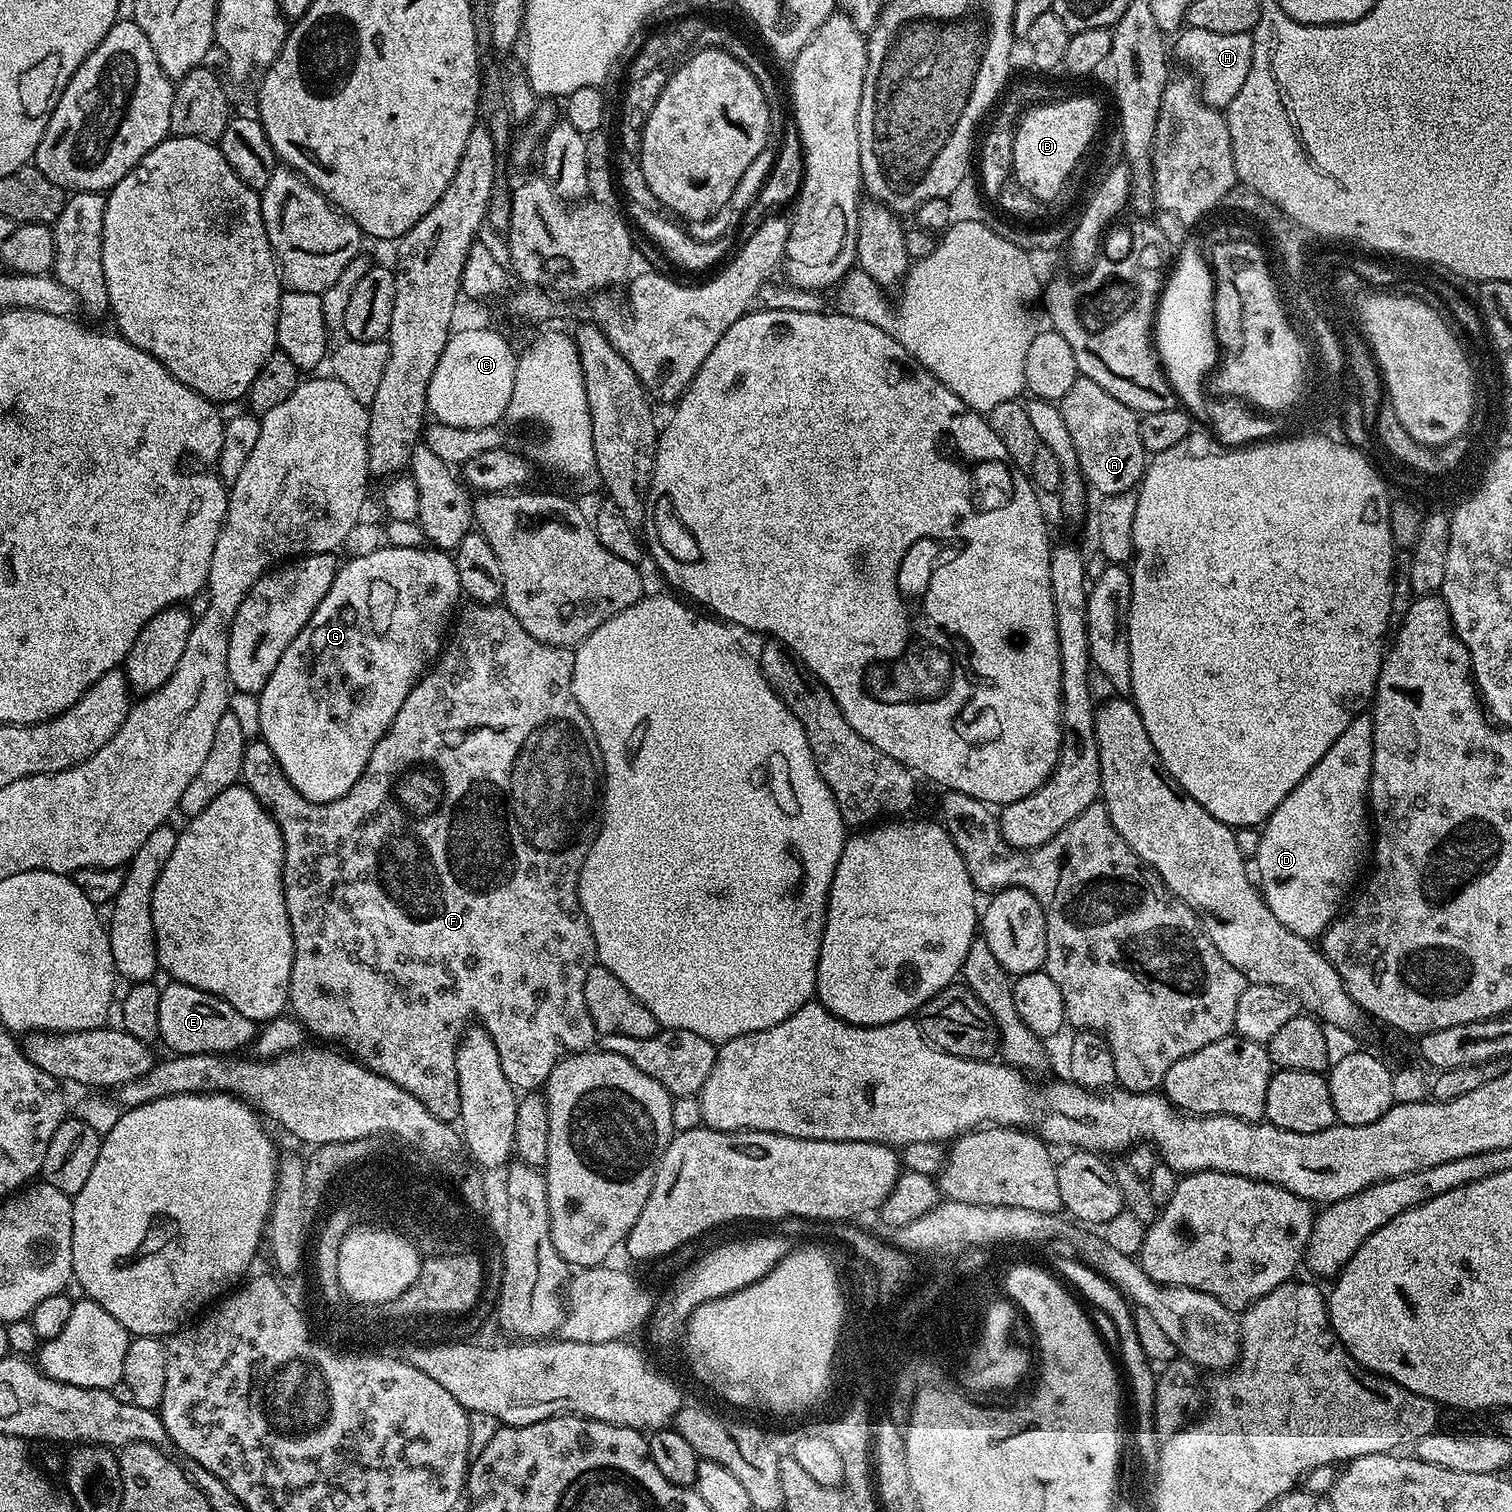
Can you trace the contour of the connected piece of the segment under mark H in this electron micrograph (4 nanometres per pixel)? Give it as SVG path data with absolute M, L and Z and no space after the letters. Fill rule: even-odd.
M1185 27L1175 37L1174 56L1188 64L1187 71L1195 76L1200 86L1200 94L1211 108L1224 110L1242 90L1242 84L1250 72L1252 61L1252 38L1247 32L1242 34L1214 34L1214 30L1198 30Z

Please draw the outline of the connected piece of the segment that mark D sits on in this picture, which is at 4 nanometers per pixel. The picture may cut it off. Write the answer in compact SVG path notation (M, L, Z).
M1361 714L1354 717L1350 722L1350 726L1346 726L1346 730L1342 730L1342 734L1338 734L1334 746L1330 746L1330 750L1326 750L1326 754L1322 754L1322 758L1318 758L1314 770L1310 770L1310 774L1306 774L1306 778L1302 778L1302 780L1294 786L1294 790L1290 790L1290 794L1286 794L1286 798L1282 798L1280 805L1268 815L1268 819L1265 820L1262 825L1260 845L1254 857L1256 868L1260 871L1260 880L1258 876L1259 891L1262 893L1266 903L1270 906L1274 918L1278 918L1278 922L1282 922L1282 926L1286 926L1286 930L1298 934L1303 940L1315 941L1317 938L1323 937L1324 931L1332 925L1332 921L1336 919L1338 913L1341 911L1340 903L1343 902L1344 895L1351 890L1352 883L1355 882L1356 875L1360 872L1360 863L1362 863L1367 856L1369 859L1370 808L1366 801L1369 799L1368 783L1372 777L1373 742L1374 726L1372 725L1371 715Z

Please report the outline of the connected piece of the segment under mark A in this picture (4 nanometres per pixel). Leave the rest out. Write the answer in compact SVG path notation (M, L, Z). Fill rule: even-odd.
M1079 375L1066 391L1058 407L1062 418L1066 418L1066 427L1070 429L1070 439L1074 441L1074 450L1078 454L1080 463L1080 474L1084 477L1087 487L1100 492L1101 497L1131 492L1144 479L1146 467L1146 453L1142 446L1142 440L1138 438L1138 430L1131 423L1128 425L1127 416L1130 416L1130 409L1118 402L1109 392L1104 392L1098 382L1090 382L1090 378ZM1104 428L1109 436L1104 436Z

